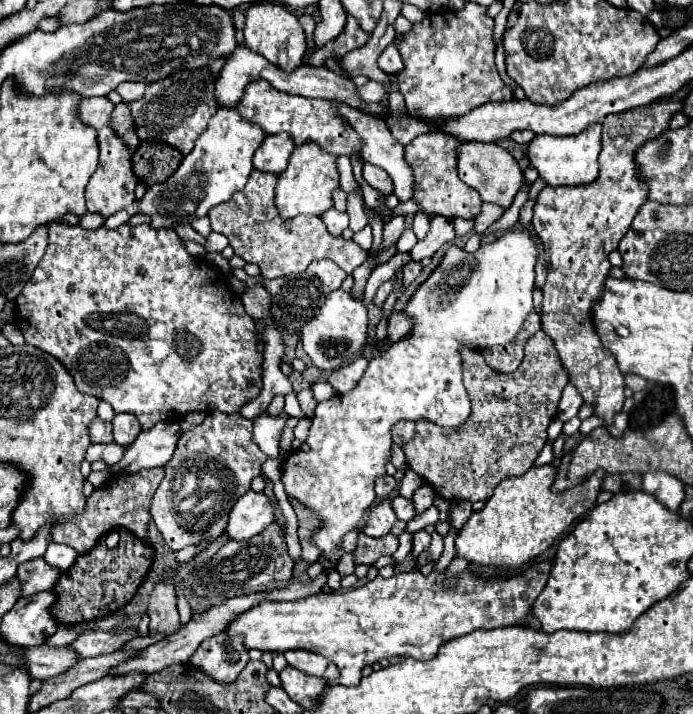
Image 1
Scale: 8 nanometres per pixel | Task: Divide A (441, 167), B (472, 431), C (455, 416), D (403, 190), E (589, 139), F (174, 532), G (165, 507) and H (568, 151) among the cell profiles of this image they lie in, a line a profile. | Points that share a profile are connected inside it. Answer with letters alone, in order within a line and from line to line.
A
B
C
D
E H
F G

